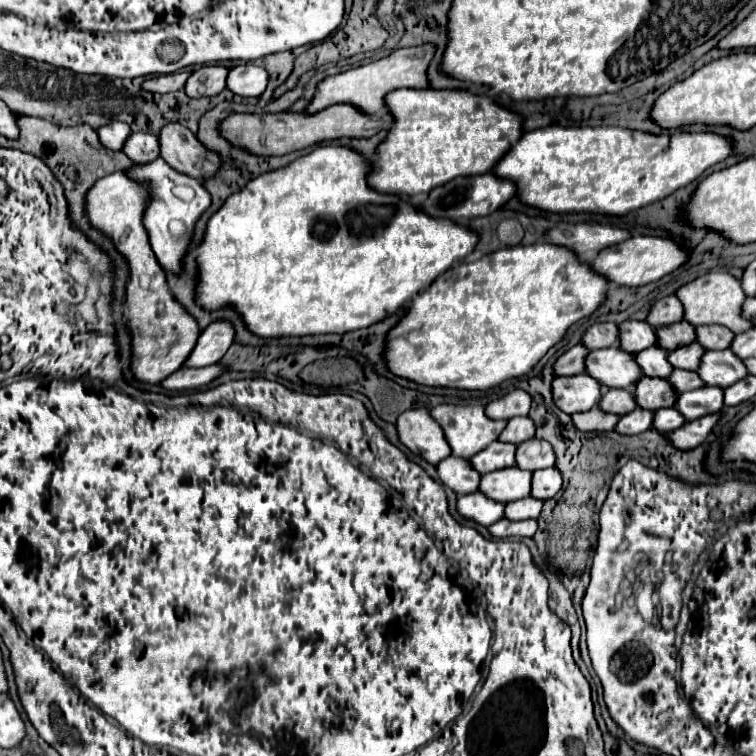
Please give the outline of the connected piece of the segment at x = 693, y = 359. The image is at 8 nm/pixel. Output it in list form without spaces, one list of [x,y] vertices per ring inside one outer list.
[[[699,342],[687,344],[687,346],[683,346],[683,348],[677,348],[675,352],[669,352],[669,362],[671,362],[675,368],[697,370],[703,352],[705,352],[705,348],[699,348]]]

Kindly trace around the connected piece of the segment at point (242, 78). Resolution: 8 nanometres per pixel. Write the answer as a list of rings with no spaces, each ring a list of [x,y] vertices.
[[[251,62],[231,68],[231,72],[227,76],[227,88],[233,94],[245,96],[245,98],[247,96],[261,96],[263,90],[267,88],[267,82],[269,82],[267,70],[251,64]]]

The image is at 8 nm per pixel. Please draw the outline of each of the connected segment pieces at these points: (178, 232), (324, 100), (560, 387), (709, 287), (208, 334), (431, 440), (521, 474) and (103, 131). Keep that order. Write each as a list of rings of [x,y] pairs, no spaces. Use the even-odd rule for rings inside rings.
[[[155,160],[151,164],[133,166],[129,170],[129,176],[135,180],[141,180],[141,182],[143,180],[151,182],[153,200],[147,208],[147,230],[151,230],[151,248],[153,248],[159,264],[167,272],[181,276],[185,270],[183,258],[189,250],[189,244],[191,244],[191,238],[195,232],[195,224],[203,216],[203,212],[211,206],[211,194],[199,180],[177,172],[165,160]],[[173,222],[177,222],[177,224],[173,224]]]
[[[423,44],[417,48],[399,48],[377,62],[331,76],[319,84],[319,90],[313,98],[313,102],[307,106],[307,112],[317,112],[331,104],[347,102],[347,104],[355,104],[357,108],[363,108],[365,112],[377,114],[377,112],[385,110],[385,96],[389,92],[393,92],[397,88],[429,88],[427,70],[435,56],[435,50],[437,50],[435,44]]]
[[[585,372],[577,376],[555,376],[553,380],[553,400],[565,414],[591,410],[599,406],[601,396],[601,384]]]
[[[715,270],[715,272],[709,272],[705,276],[699,276],[697,280],[681,286],[675,294],[679,296],[679,300],[683,300],[685,320],[695,324],[695,326],[723,324],[723,326],[731,328],[735,334],[741,334],[753,326],[753,322],[743,316],[743,304],[745,304],[747,296],[743,292],[741,280],[731,276],[725,270]]]
[[[217,320],[211,322],[199,336],[199,344],[195,346],[195,352],[191,352],[191,358],[187,360],[187,366],[199,368],[219,362],[235,338],[235,326],[229,324],[229,320]]]
[[[413,408],[397,418],[399,440],[415,454],[421,454],[427,462],[439,464],[451,456],[451,446],[445,440],[443,428],[431,416],[429,408]]]
[[[519,466],[501,468],[489,474],[483,474],[479,490],[485,496],[491,496],[499,502],[513,502],[519,498],[527,498],[531,494],[531,470],[523,470]]]
[[[115,122],[99,128],[97,134],[99,140],[103,140],[103,146],[107,146],[109,150],[123,150],[127,136],[131,136],[131,128],[125,122]]]

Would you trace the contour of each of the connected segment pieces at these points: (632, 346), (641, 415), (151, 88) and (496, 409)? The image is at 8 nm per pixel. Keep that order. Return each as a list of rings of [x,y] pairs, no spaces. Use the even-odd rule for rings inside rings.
[[[647,320],[623,322],[623,324],[619,324],[619,330],[621,330],[621,348],[627,352],[637,354],[637,352],[653,346],[657,340],[655,328]]]
[[[635,408],[635,412],[621,416],[615,430],[619,434],[641,434],[641,432],[651,430],[651,428],[653,428],[653,412],[643,410],[643,408]]]
[[[175,72],[175,74],[161,74],[143,82],[143,90],[147,92],[177,92],[183,90],[191,72]]]
[[[515,388],[511,392],[503,394],[501,398],[489,402],[487,408],[485,408],[485,412],[493,420],[499,420],[499,418],[511,420],[515,416],[527,416],[529,408],[531,408],[531,396],[527,396],[525,390]]]

